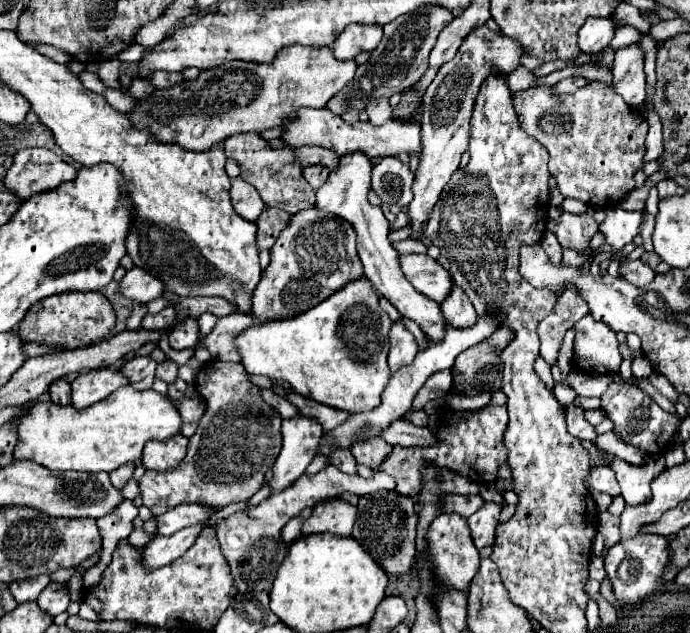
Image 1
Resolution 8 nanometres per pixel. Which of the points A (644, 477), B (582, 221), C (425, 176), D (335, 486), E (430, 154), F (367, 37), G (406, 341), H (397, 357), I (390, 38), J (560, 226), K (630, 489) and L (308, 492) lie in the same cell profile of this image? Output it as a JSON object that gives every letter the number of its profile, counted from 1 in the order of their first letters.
{"A":1,"B":2,"C":3,"D":4,"E":3,"F":5,"G":6,"H":6,"I":7,"J":2,"K":1,"L":4}

